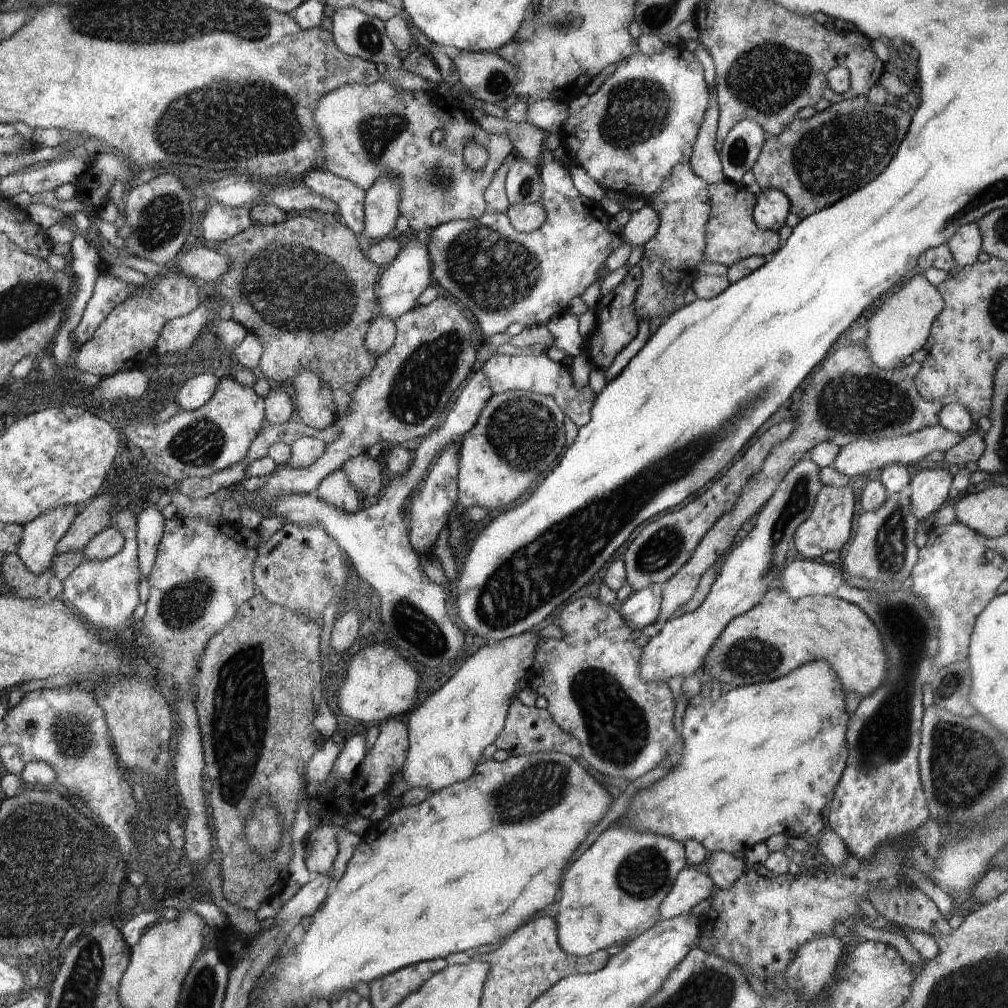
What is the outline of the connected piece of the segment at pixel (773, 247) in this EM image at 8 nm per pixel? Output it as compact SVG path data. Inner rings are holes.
M740 184L730 186L732 196L728 194L726 202L718 202L714 198L714 206L722 204L716 208L716 216L709 215L709 222L706 226L705 245L706 251L704 260L708 263L718 263L730 267L744 259L750 257L766 257L774 255L780 250L780 234L772 230L762 230L753 220L753 209L755 208L756 198L747 188Z

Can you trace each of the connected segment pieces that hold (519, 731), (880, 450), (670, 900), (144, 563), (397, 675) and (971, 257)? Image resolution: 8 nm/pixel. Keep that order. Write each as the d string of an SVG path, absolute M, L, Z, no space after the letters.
M517 698L510 702L508 716L502 734L494 742L498 750L506 750L510 756L526 756L540 752L555 751L564 753L572 759L580 757L580 742L569 733L566 733L548 713L547 709L526 707Z
M937 425L934 427L924 428L916 433L896 438L880 438L880 440L858 440L841 448L836 456L836 460L831 465L839 473L855 477L871 470L883 469L894 464L910 464L922 460L924 456L934 451L948 451L950 448L956 447L964 440L964 435L955 434L946 430L944 426Z
M685 867L676 878L664 902L660 904L660 920L670 920L691 913L702 900L708 899L716 890L709 874L696 868Z
M154 506L142 510L137 518L138 530L138 563L140 573L150 580L157 556L158 546L163 536L165 519Z
M376 642L358 651L350 660L343 683L338 689L339 711L355 721L380 722L402 718L421 701L418 697L418 672L396 650Z
M977 223L960 226L946 242L946 246L957 264L957 269L971 266L984 258L982 236Z

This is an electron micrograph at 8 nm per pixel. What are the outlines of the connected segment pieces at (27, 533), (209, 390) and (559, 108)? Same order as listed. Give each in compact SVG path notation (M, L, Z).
M64 506L40 514L23 527L17 556L32 574L42 574L53 564L56 546L68 532L80 507Z
M204 372L204 374L195 375L176 394L175 402L181 410L197 410L216 394L218 384L220 384L220 378L214 373Z
M545 99L538 100L538 102L533 102L533 100L528 102L526 120L549 134L558 134L564 139L563 130L568 118L570 118L568 104Z

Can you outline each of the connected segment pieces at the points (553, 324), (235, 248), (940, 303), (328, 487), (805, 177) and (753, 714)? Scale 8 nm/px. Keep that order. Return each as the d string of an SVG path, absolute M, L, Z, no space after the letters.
M568 310L547 321L546 329L554 336L554 347L571 357L581 352L585 343L579 332L578 316Z
M291 216L284 223L279 224L255 224L253 223L249 228L246 228L244 232L240 232L233 238L228 238L220 244L209 244L207 246L213 246L220 254L228 256L228 262L230 262L231 270L228 270L226 274L222 274L218 278L214 287L216 297L223 303L229 303L232 306L232 320L240 324L247 332L252 332L258 340L260 340L260 346L262 346L262 356L260 356L259 373L264 376L271 383L282 383L288 385L292 378L296 378L296 374L304 368L304 370L310 370L310 372L316 372L320 376L322 382L328 384L328 388L332 390L334 394L334 402L336 404L338 416L346 416L348 412L348 406L352 406L352 396L356 392L356 386L358 382L364 380L364 376L372 374L372 368L376 366L378 357L372 356L372 352L368 350L366 346L366 334L370 330L370 321L374 318L374 310L376 306L375 296L375 282L378 276L378 266L374 265L368 258L366 258L364 252L360 248L360 244L356 239L352 230L348 226L342 225L342 220L336 220L334 224L323 223L314 219L307 218L305 216Z
M923 273L916 274L898 292L896 290L888 296L881 306L882 308L876 310L868 322L868 336L863 345L876 367L894 370L902 365L907 356L912 356L926 344L936 316L944 309L944 300Z
M342 468L337 469L332 474L328 474L323 482L320 482L316 497L324 500L326 504L344 510L348 514L354 514L362 508L363 500L358 495L357 490L350 484L348 476L344 474Z
M867 96L853 100L844 100L829 106L823 112L817 112L808 120L794 120L782 134L768 138L752 173L761 190L778 188L788 196L790 213L801 220L828 208L840 201L840 198L852 194L854 190L866 186L874 180L882 168L886 168L892 156L898 152L911 124L912 116L901 110L893 100L884 104L874 104Z
M806 662L804 666L798 666L796 670L792 670L788 676L772 680L772 682L764 682L740 686L732 688L728 693L721 694L718 701L713 702L709 697L698 694L696 698L692 698L686 708L686 714L682 720L682 730L679 731L682 744L684 744L684 752L677 760L664 778L657 780L651 787L640 790L635 793L628 808L628 812L624 814L630 822L626 824L628 828L632 828L634 832L642 832L642 834L658 834L660 836L668 836L676 842L686 842L686 840L696 840L700 842L704 849L709 853L718 852L743 852L746 853L756 844L766 842L768 838L778 834L789 834L796 838L803 838L809 834L812 838L824 834L819 843L823 855L826 857L828 864L836 867L844 865L848 860L848 850L842 839L833 831L827 829L827 823L824 822L823 813L828 809L836 786L842 778L844 768L846 768L846 756L848 756L848 748L846 748L846 728L848 728L848 716L846 716L846 702L844 702L844 688L842 682L838 680L836 672L824 662Z

